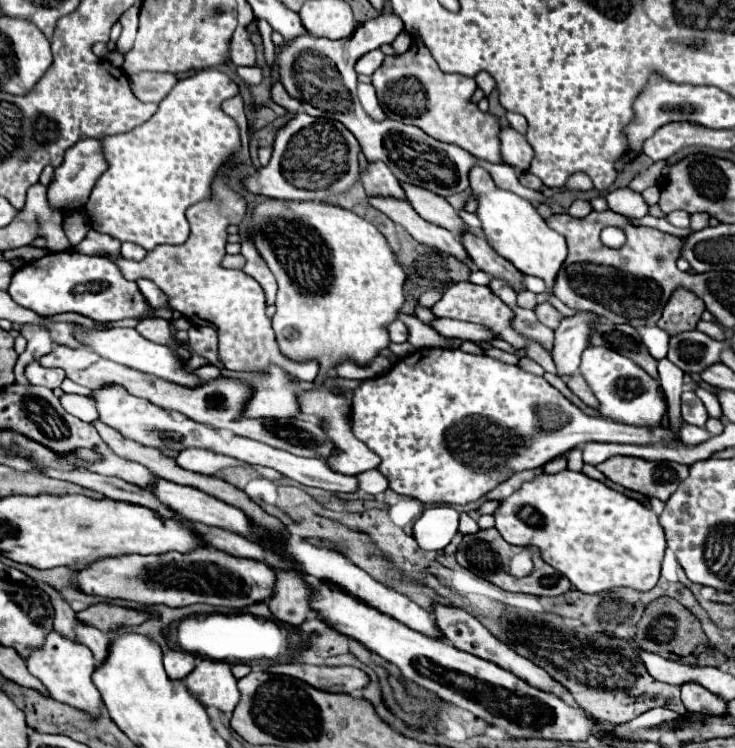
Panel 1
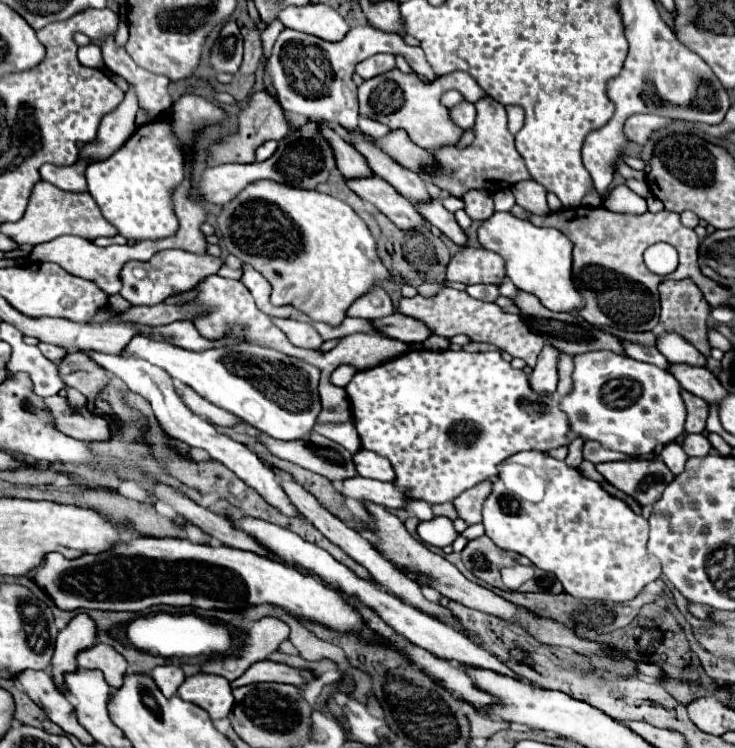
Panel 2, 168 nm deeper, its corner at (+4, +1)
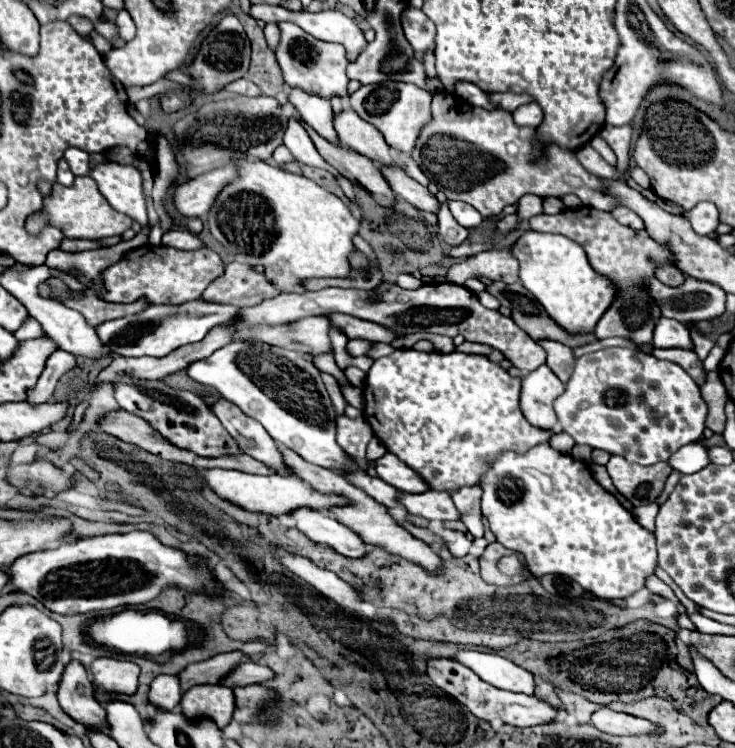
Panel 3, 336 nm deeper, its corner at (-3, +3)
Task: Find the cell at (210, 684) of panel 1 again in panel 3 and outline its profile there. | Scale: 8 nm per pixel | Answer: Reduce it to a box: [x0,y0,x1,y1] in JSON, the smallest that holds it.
[180,684,234,730]

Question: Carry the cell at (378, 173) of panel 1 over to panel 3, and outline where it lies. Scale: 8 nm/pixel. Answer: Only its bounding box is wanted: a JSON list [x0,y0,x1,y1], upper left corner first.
[288,88,338,144]

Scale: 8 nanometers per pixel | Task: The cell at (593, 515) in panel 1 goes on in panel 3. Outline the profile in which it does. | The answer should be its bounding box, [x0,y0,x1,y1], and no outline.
[480,444,656,600]

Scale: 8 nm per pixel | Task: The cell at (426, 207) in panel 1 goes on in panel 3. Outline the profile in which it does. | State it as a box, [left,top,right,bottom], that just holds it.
[332,106,394,164]

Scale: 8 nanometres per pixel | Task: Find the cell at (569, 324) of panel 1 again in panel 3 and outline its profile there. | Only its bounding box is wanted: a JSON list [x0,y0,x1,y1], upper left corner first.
[520,364,564,430]

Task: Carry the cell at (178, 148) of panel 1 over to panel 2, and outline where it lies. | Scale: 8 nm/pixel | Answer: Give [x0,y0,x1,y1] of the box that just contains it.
[85,116,185,242]

